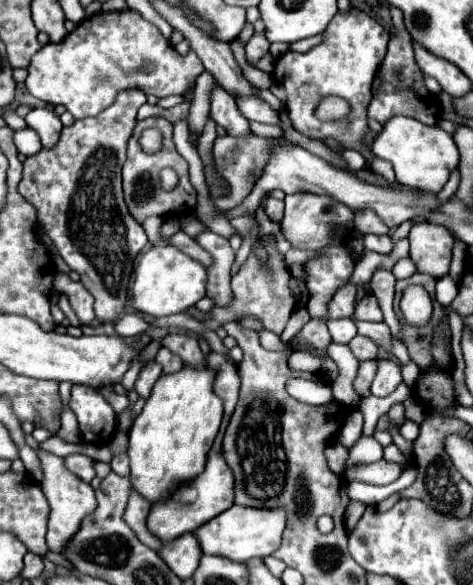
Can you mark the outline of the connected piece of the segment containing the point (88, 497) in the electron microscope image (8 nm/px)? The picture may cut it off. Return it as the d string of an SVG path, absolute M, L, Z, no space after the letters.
M33 435L25 436L26 443L29 443L33 449L37 449L41 463L43 463L43 471L45 471L45 479L41 483L41 489L49 501L49 519L47 519L47 547L53 553L63 553L67 543L71 541L71 537L79 531L81 521L91 515L97 509L97 501L95 501L95 491L89 483L79 481L75 475L71 475L71 471L63 465L63 459L51 453L45 453L39 449L37 441L33 439Z

